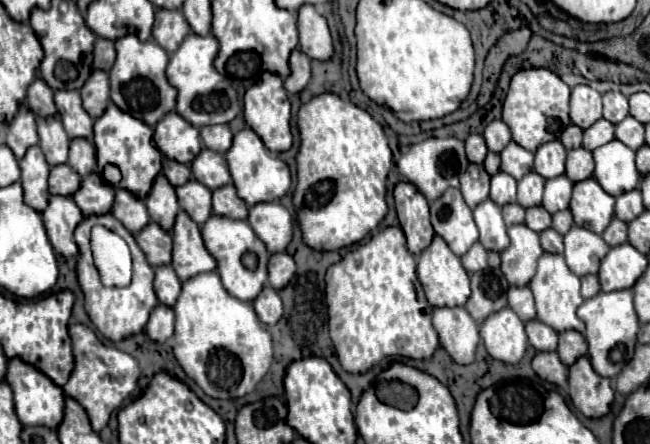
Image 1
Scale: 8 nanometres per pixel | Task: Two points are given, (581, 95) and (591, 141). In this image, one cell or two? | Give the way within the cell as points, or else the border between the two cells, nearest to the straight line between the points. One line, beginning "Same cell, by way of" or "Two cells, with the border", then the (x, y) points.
Two cells, with the border (583, 131), (585, 131), (585, 129), (589, 129), (589, 127), (592, 127), (597, 121), (600, 121), (603, 118)

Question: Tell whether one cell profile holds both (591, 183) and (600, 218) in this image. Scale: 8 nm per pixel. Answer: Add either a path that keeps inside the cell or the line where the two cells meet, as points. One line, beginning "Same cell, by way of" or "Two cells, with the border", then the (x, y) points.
Same cell, by way of (599, 218)

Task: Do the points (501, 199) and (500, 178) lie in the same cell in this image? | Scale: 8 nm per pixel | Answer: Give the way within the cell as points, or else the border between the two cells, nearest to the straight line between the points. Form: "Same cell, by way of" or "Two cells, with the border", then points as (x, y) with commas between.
Same cell, by way of (504, 189)

